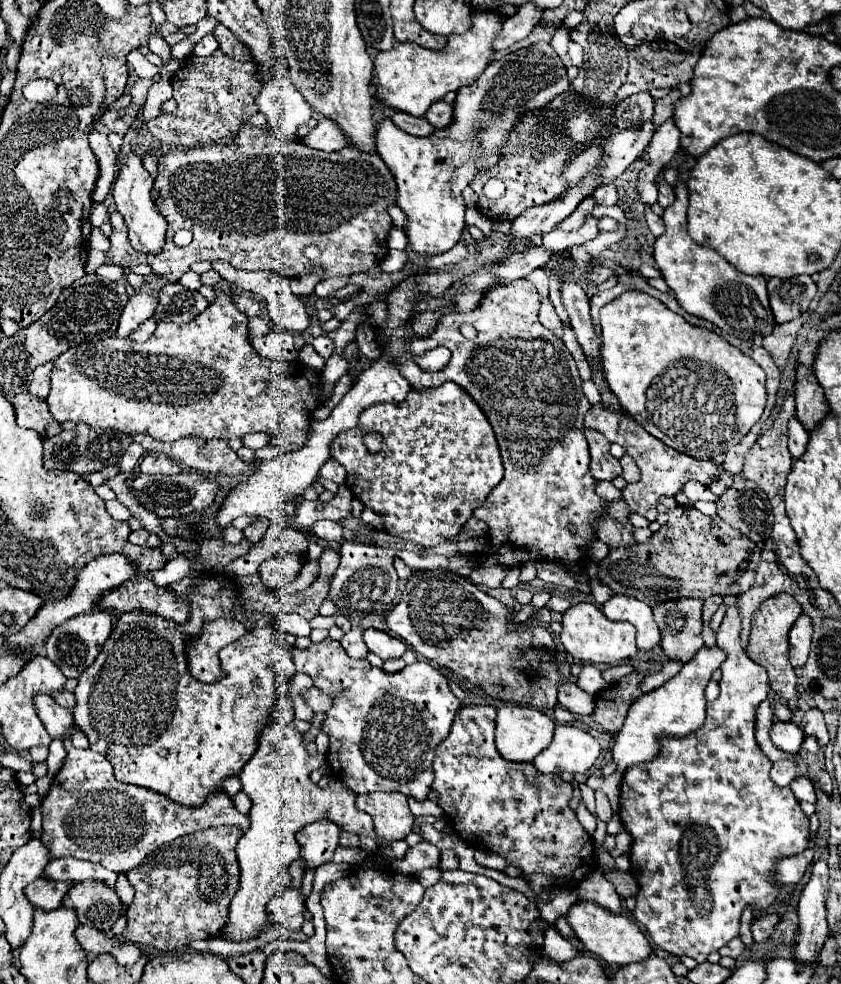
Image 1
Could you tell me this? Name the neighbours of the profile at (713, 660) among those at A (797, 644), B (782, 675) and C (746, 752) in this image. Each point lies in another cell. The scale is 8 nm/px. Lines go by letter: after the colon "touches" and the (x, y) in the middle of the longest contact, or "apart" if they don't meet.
A: apart
B: apart
C: touches (670, 735)

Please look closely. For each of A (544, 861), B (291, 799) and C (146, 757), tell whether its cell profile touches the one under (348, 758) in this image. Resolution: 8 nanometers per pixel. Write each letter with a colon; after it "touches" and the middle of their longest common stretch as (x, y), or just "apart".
A: touches (439, 744)
B: touches (345, 785)
C: touches (293, 660)

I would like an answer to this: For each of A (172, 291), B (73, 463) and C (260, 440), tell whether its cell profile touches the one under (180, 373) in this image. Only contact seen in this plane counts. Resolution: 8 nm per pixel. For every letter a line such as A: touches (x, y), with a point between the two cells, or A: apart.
A: touches (185, 322)
B: touches (103, 428)
C: touches (257, 432)

